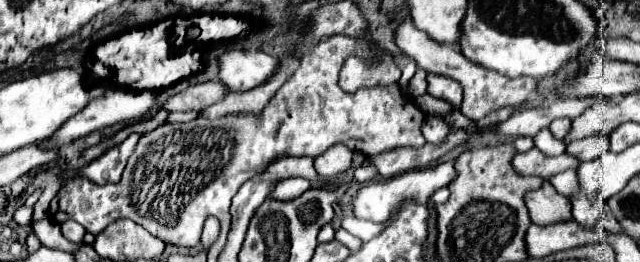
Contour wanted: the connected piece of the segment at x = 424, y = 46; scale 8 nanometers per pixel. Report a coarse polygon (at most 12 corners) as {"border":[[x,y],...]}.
{"border":[[399,19],[395,43],[427,74],[463,87],[473,121],[525,103],[533,77],[509,79]]}

